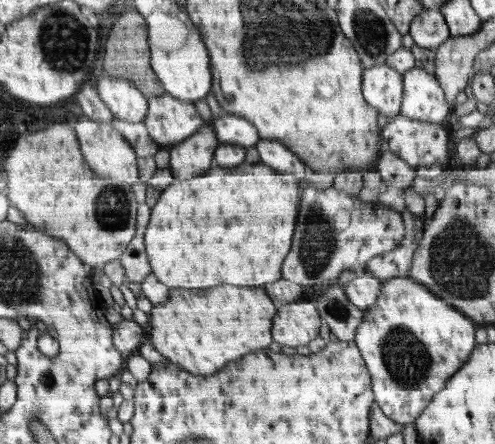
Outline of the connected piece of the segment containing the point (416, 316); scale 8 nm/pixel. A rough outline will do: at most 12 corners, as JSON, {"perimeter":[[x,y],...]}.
{"perimeter":[[410,277],[384,280],[355,338],[375,401],[416,423],[478,326]]}

